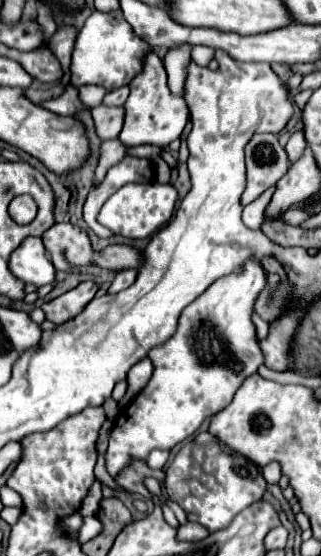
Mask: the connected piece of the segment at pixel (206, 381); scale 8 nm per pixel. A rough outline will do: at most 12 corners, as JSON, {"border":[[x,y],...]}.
{"border":[[263,261],[217,279],[149,351],[109,475],[173,449],[263,365]]}

